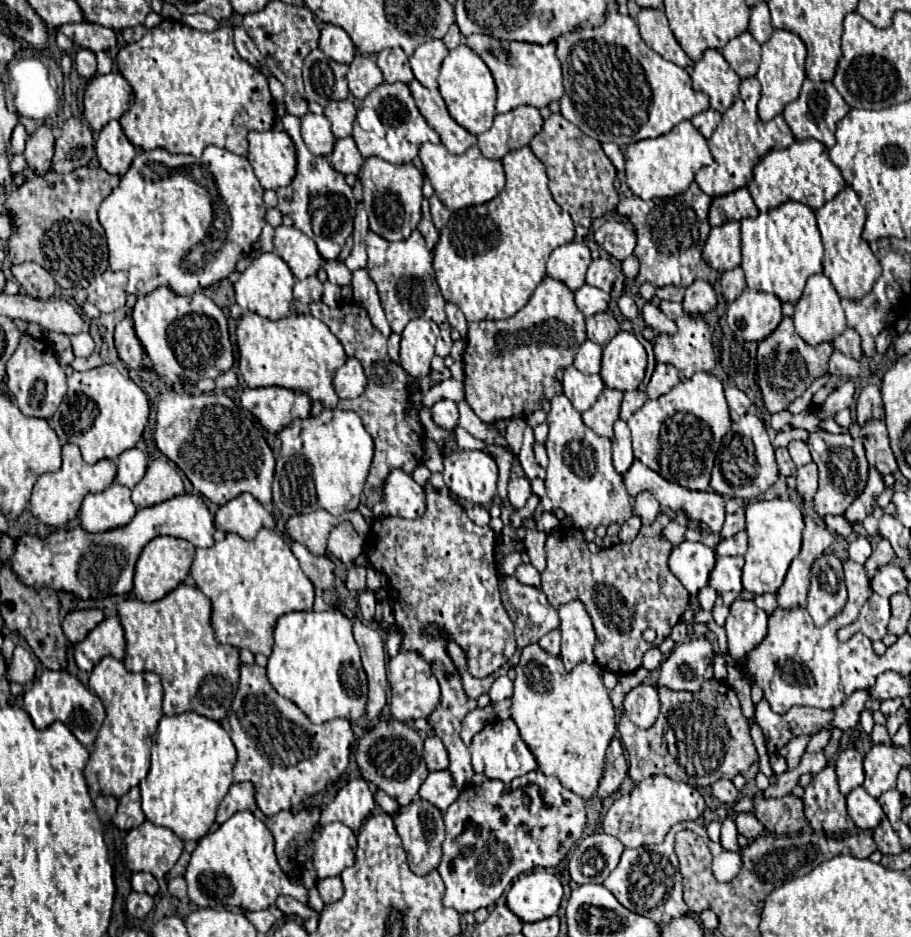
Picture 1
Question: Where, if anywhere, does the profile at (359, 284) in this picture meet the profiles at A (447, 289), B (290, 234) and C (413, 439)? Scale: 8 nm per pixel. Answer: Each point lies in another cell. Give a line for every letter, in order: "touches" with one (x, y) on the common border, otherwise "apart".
A: apart
B: apart
C: touches (369, 317)

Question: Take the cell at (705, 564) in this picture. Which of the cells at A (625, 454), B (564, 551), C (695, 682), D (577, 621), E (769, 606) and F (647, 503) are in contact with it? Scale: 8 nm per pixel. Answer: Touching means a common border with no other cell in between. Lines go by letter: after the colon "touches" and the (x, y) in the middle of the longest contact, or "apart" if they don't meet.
A: apart
B: touches (675, 575)
C: apart
D: apart
E: apart
F: apart

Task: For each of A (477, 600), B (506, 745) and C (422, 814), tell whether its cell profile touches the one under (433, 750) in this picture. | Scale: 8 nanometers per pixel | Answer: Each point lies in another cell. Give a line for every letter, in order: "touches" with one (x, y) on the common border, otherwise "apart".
A: touches (443, 746)
B: apart
C: apart

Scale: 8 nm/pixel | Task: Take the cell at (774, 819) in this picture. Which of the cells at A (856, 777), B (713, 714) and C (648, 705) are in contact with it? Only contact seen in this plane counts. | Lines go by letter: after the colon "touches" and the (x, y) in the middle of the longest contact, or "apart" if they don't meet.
A: apart
B: apart
C: apart

